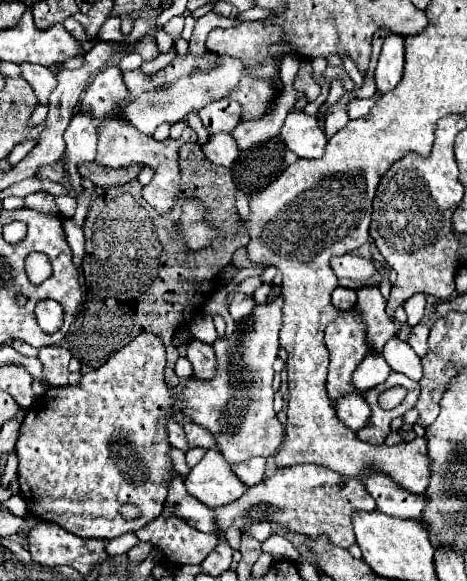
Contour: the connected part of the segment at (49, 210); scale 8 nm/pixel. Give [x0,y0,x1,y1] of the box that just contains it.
[24,192,66,220]

